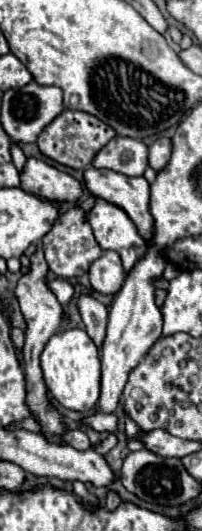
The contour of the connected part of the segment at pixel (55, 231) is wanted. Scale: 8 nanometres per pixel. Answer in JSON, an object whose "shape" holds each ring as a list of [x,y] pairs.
{"shape":[[[74,206],[60,216],[60,220],[54,224],[54,228],[42,238],[42,250],[44,250],[50,270],[62,278],[82,276],[84,272],[88,272],[92,262],[102,256],[102,250],[96,244],[96,240],[92,236],[92,228],[86,220],[86,212],[80,206]]]}

